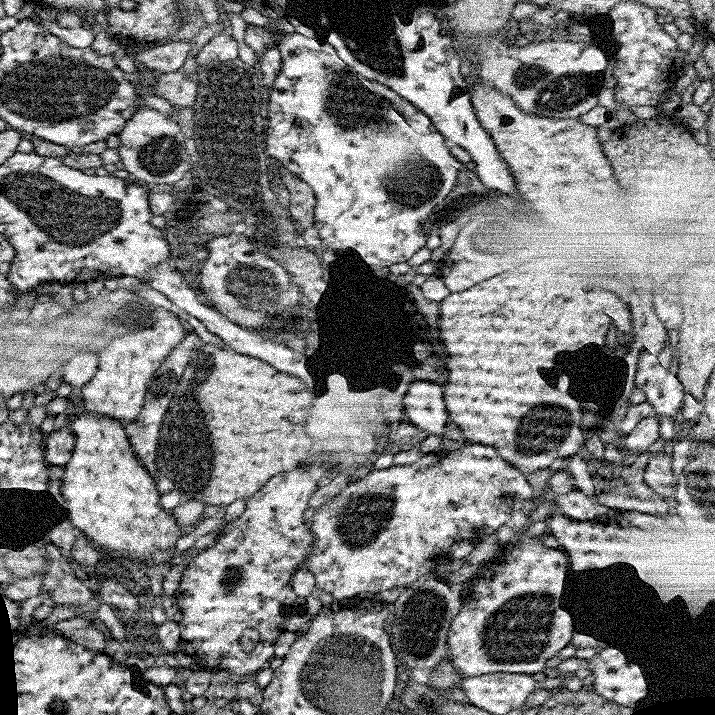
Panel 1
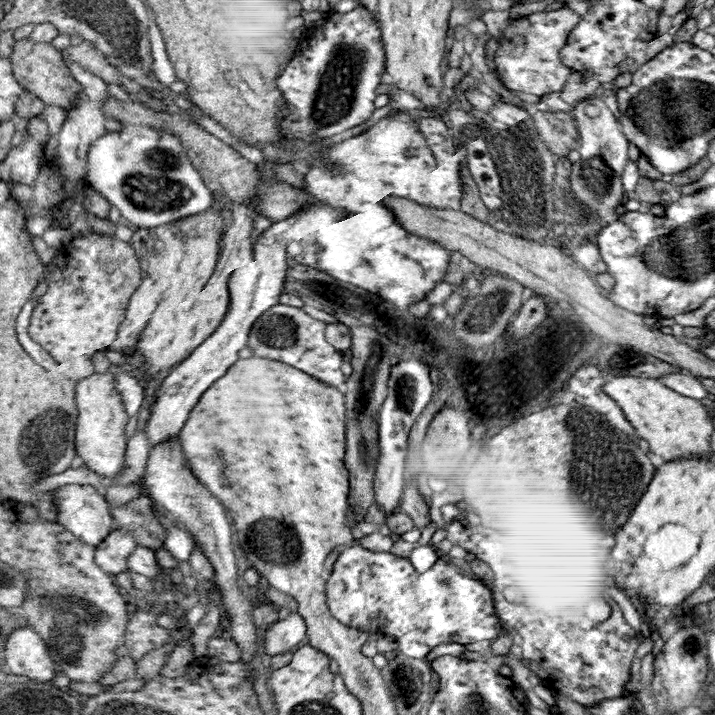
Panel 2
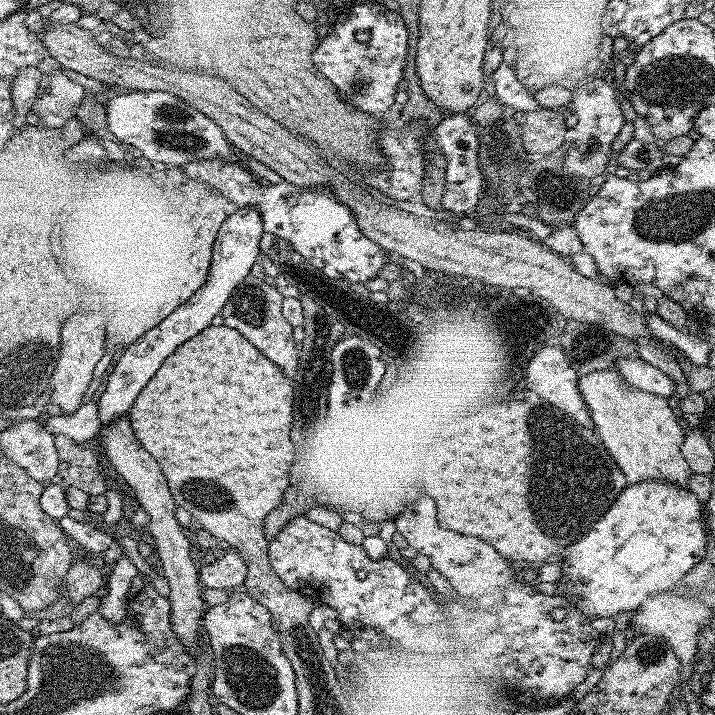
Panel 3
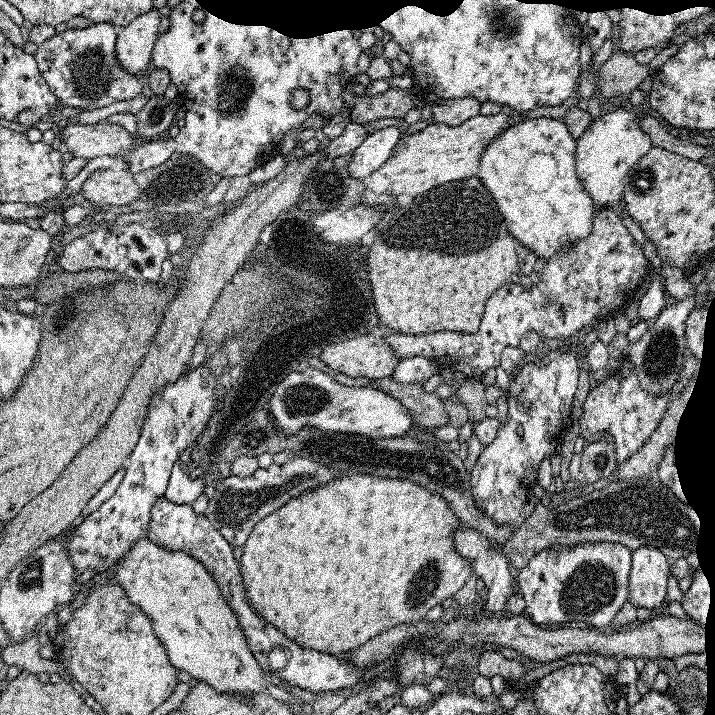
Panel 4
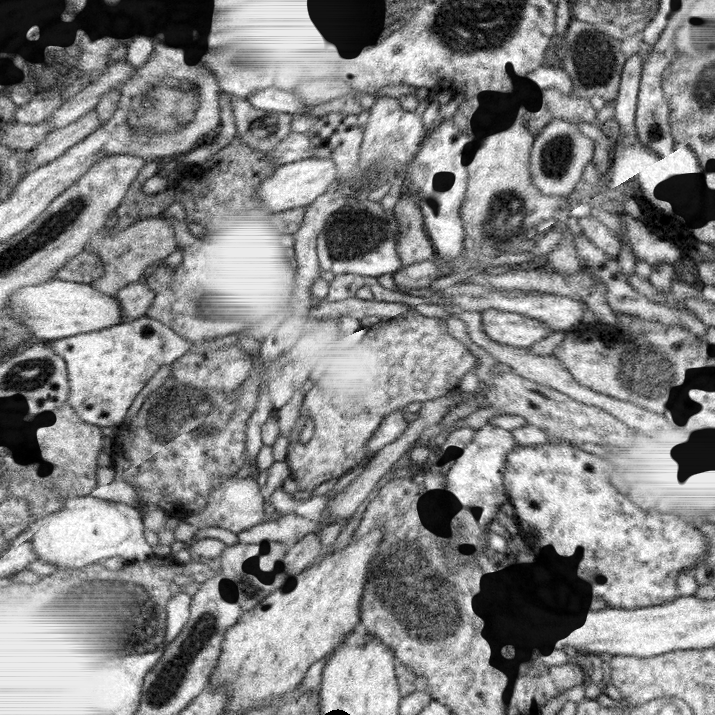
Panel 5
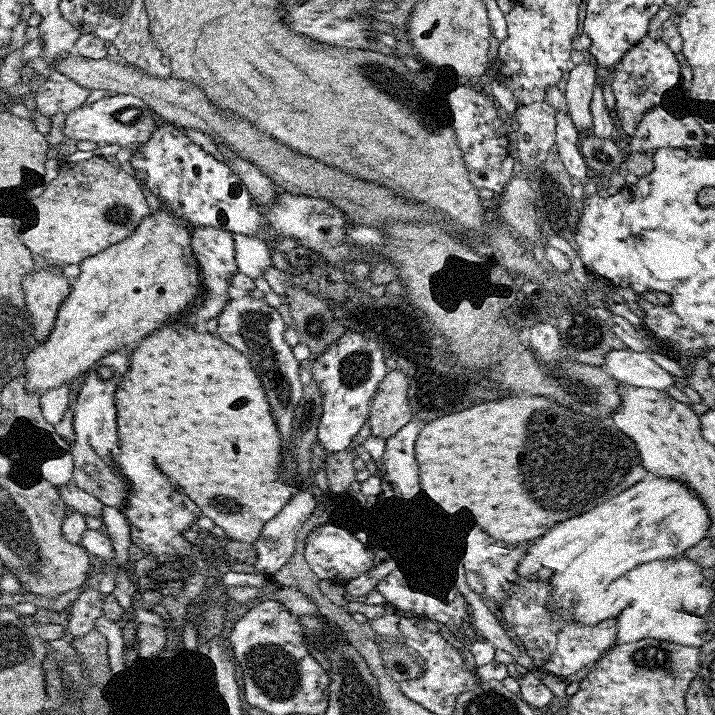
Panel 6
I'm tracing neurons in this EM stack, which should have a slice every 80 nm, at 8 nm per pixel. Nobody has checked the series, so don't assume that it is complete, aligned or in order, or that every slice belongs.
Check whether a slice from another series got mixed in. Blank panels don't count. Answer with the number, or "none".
5

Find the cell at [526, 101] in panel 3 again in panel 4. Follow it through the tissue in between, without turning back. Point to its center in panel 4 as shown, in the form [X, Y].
[234, 73]

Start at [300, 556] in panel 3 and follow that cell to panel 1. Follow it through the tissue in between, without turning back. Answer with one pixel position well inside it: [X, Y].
[394, 525]

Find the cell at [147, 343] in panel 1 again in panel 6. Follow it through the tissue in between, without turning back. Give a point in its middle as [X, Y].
[667, 430]

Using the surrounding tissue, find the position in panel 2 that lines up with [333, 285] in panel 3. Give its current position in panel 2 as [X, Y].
[379, 300]

